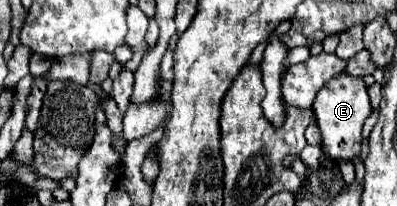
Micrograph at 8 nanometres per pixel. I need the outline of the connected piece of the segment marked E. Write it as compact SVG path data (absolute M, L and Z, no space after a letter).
M338 74L334 76L318 94L314 100L314 116L316 124L322 134L322 152L330 160L352 160L360 152L360 140L362 140L362 126L364 120L370 116L370 96L368 88L362 78L354 78L352 74Z

